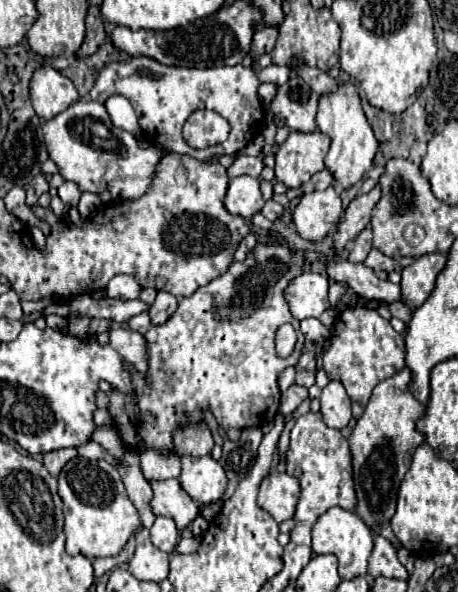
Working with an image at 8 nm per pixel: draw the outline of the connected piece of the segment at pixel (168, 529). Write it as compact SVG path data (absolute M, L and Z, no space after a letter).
M157 516L155 524L151 526L151 542L159 550L171 554L175 550L175 546L177 546L177 538L179 538L179 532L175 528L175 522L171 518Z

